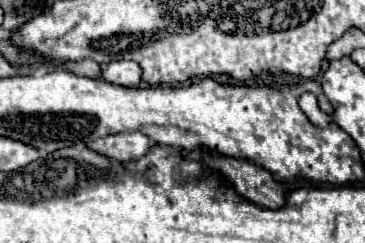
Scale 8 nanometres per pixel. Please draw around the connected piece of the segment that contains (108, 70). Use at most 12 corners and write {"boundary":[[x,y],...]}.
{"boundary":[[130,60],[104,64],[102,78],[114,86],[138,88],[140,66]]}

